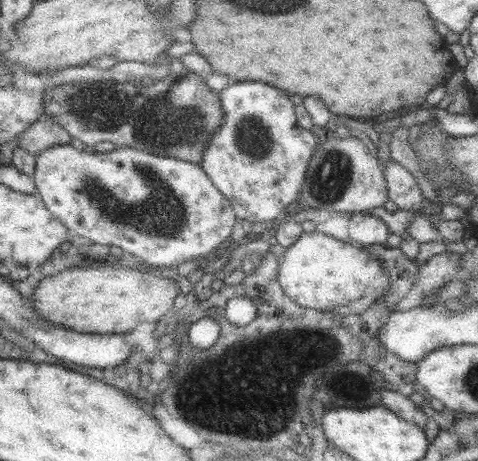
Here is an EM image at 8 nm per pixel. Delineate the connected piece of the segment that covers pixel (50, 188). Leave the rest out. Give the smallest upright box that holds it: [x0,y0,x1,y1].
[33,144,238,268]

